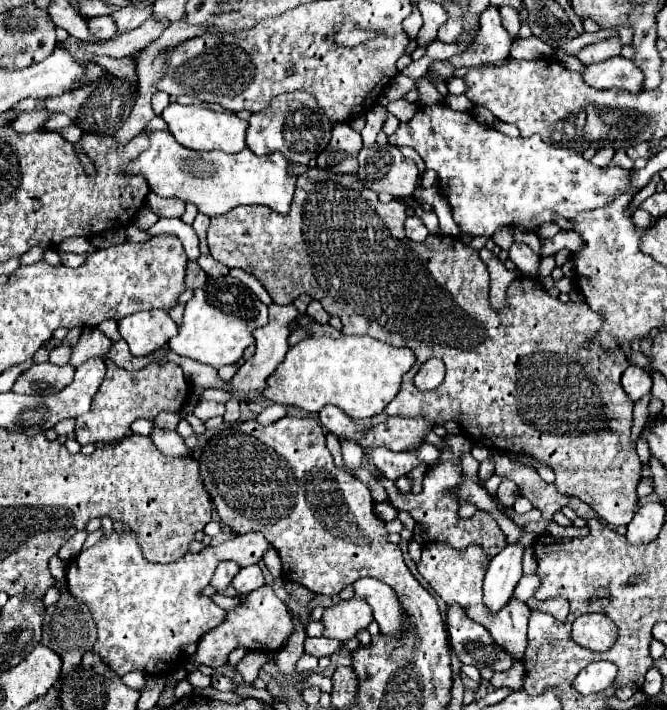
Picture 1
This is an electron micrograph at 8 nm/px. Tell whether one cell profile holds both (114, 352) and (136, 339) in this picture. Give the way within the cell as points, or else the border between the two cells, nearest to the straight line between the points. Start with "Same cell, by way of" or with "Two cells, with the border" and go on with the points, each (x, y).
Two cells, with the border (119, 337), (123, 338), (127, 342), (130, 352), (136, 358), (141, 358), (142, 356), (150, 354), (155, 355)

